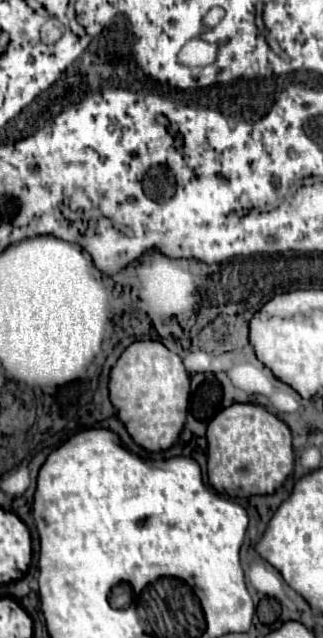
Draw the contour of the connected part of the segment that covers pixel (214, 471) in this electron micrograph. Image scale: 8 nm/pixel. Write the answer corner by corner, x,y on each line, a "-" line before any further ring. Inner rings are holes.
234,403
230,405
228,409
220,411
208,425
208,481
210,485
216,489
216,493
220,495
228,495
228,497
250,497
250,495
272,495
284,481
286,477
292,473
292,467
294,467
294,453
292,453
292,435
290,435
290,429
284,421
280,421
278,417
274,417
272,413
268,413
264,407
260,405
254,405
254,403
-
240,467
246,467
246,473
240,473

